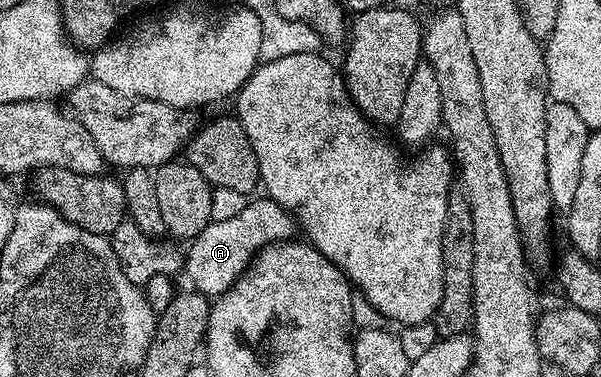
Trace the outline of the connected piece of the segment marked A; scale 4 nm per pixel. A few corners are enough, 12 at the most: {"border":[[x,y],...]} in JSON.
{"border":[[270,198],[252,199],[190,241],[185,276],[220,296],[265,246],[297,221]]}

